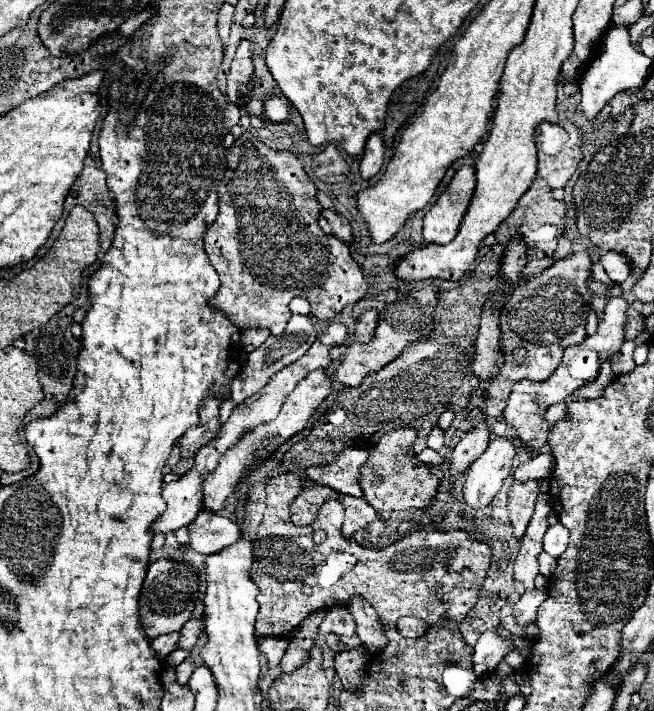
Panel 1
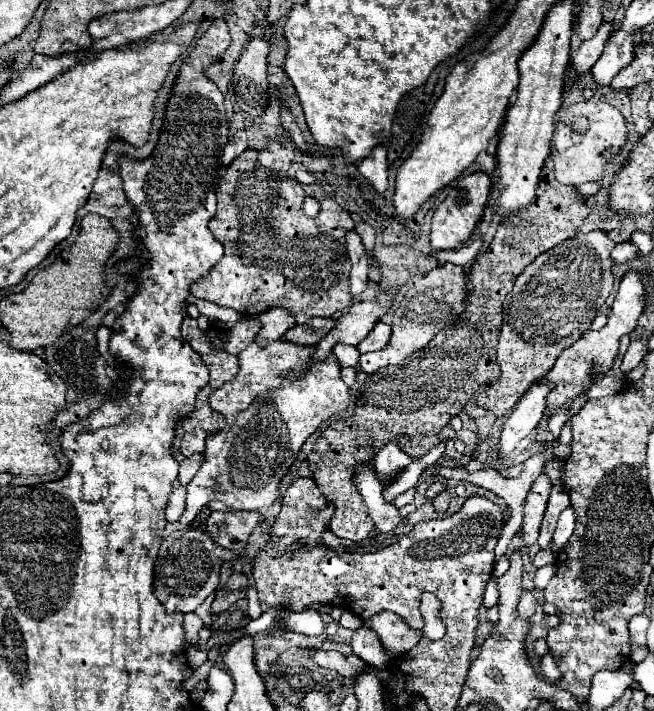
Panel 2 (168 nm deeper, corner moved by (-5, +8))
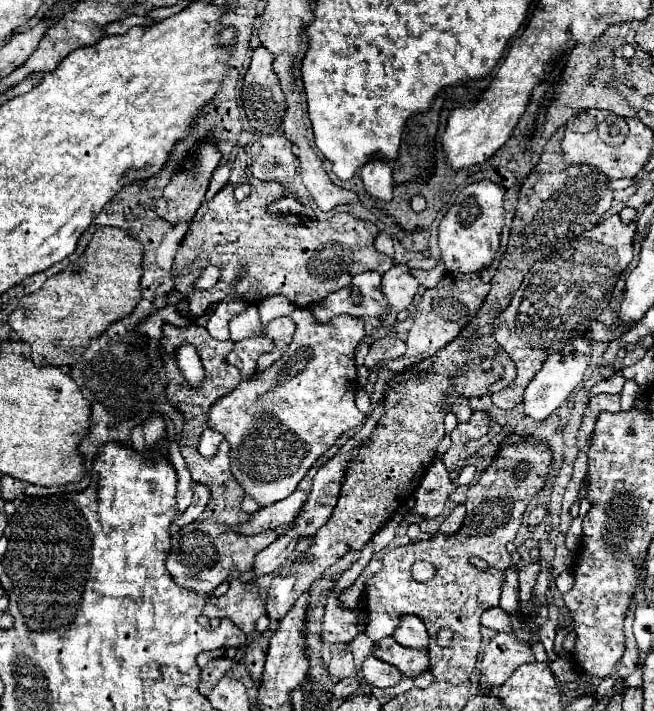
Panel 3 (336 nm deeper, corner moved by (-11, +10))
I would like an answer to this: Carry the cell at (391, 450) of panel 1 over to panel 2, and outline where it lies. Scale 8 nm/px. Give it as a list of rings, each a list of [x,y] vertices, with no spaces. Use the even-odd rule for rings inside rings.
[[[440,492],[438,496],[432,498],[432,504],[434,504],[436,512],[446,514],[446,512],[448,512],[448,506],[450,506],[450,494],[448,494],[448,492]]]

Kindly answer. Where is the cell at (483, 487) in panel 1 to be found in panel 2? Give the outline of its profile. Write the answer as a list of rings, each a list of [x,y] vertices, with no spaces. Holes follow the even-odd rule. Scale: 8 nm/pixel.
[[[536,380],[526,390],[526,394],[514,406],[510,418],[504,424],[504,430],[500,436],[500,446],[502,446],[500,458],[506,458],[506,454],[510,454],[514,450],[514,446],[538,426],[538,422],[544,418],[546,396],[552,390],[554,390],[554,384],[546,382],[546,380]]]

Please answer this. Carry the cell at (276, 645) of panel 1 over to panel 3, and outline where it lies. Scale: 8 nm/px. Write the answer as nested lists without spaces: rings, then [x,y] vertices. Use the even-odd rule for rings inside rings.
[[[296,490],[296,492],[292,492],[292,496],[254,512],[250,520],[246,520],[244,524],[238,526],[238,532],[252,536],[252,534],[260,534],[260,532],[290,524],[296,518],[296,514],[302,510],[304,500],[306,500],[306,494]]]

